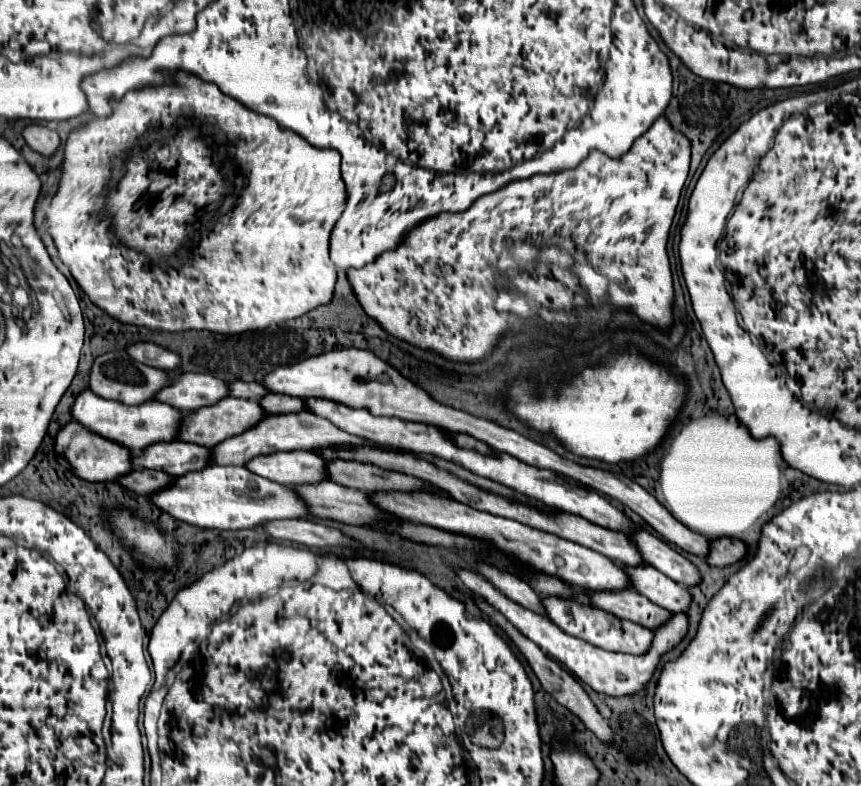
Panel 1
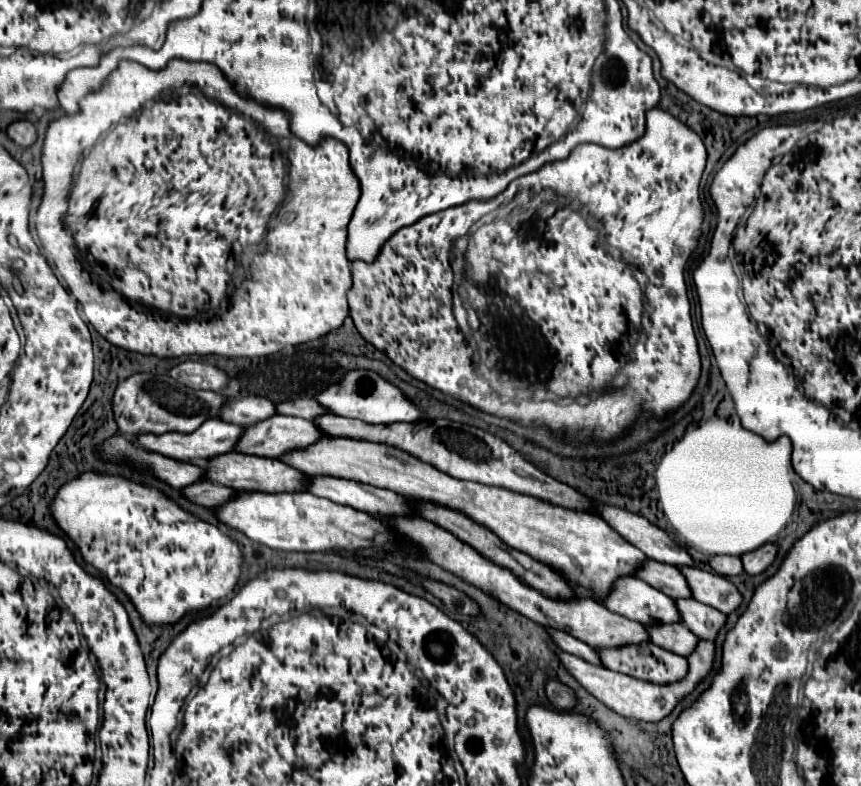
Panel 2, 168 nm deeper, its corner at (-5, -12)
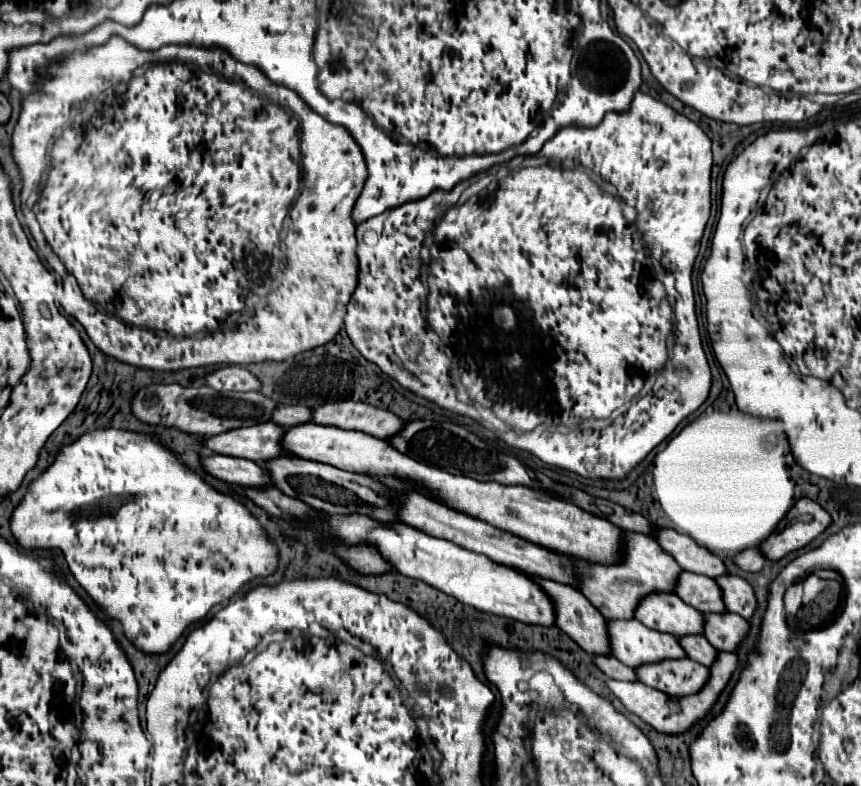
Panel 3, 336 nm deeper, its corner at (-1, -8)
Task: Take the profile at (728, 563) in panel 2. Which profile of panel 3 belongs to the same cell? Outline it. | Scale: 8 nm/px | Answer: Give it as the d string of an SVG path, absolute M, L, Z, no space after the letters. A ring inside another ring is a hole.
M744 549L738 555L734 555L732 561L742 571L760 571L766 559L762 557L762 553L758 549Z

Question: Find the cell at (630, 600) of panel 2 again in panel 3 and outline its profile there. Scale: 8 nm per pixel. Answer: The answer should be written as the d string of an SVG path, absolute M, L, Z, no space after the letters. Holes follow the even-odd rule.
M654 591L646 595L638 601L634 617L650 629L672 633L676 637L702 633L702 613L674 593Z

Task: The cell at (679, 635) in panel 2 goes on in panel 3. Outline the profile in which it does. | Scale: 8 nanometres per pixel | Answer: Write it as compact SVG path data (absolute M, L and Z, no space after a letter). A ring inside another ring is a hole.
M698 635L698 637L680 637L678 641L682 641L682 647L686 649L686 655L706 667L710 667L716 659L716 649L706 641L704 635Z

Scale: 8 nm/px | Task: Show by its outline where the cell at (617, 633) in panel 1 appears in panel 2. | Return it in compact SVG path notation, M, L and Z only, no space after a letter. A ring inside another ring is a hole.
M654 643L626 645L624 649L602 649L598 655L608 669L648 683L668 685L684 679L688 673L686 657L678 657Z

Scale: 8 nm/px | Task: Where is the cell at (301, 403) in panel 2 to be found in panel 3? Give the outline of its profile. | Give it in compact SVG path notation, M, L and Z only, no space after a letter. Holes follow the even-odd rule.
M352 399L316 405L310 409L310 415L314 423L334 425L340 429L356 429L380 439L398 433L404 425L404 421L394 413Z

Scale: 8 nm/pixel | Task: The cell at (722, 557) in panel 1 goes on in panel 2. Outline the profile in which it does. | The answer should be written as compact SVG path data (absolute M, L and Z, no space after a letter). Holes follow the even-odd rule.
M766 543L766 545L762 545L762 549L756 549L754 553L742 555L742 563L744 563L746 573L750 573L750 575L762 573L768 565L772 565L772 561L776 559L776 553L778 553L778 545Z

